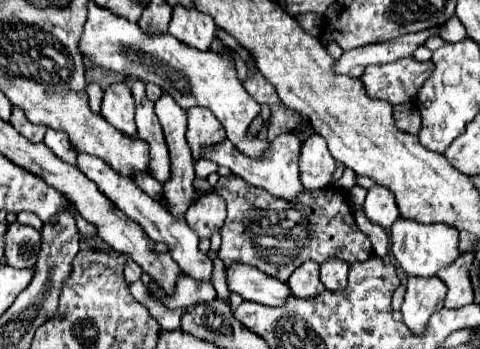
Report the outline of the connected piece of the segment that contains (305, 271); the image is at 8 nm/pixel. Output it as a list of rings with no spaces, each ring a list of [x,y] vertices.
[[[305,261],[301,263],[293,275],[289,277],[287,285],[291,287],[293,295],[295,297],[301,297],[301,299],[307,299],[307,297],[315,297],[319,293],[325,291],[325,287],[321,285],[319,281],[319,265],[313,263],[313,261]]]

